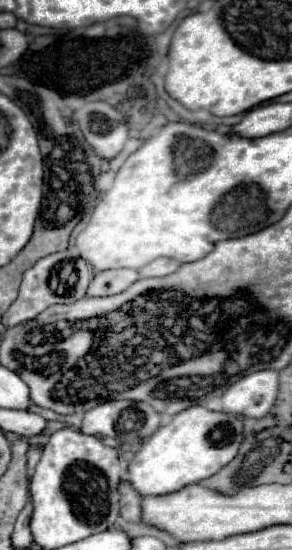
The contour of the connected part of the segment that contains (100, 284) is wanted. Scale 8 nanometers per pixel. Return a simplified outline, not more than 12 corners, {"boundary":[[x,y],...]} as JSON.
{"boundary":[[134,269],[100,271],[88,287],[88,297],[126,291],[140,275]]}

